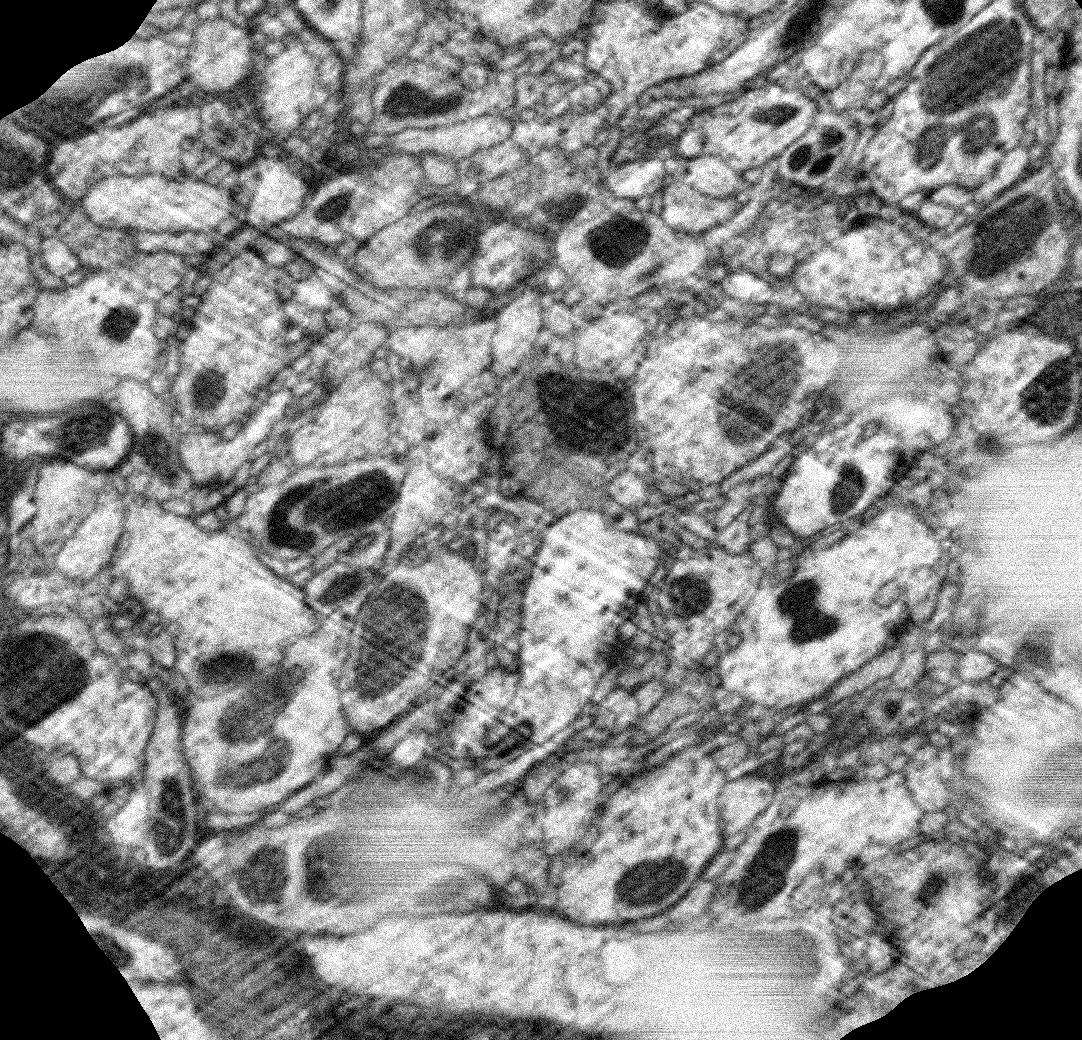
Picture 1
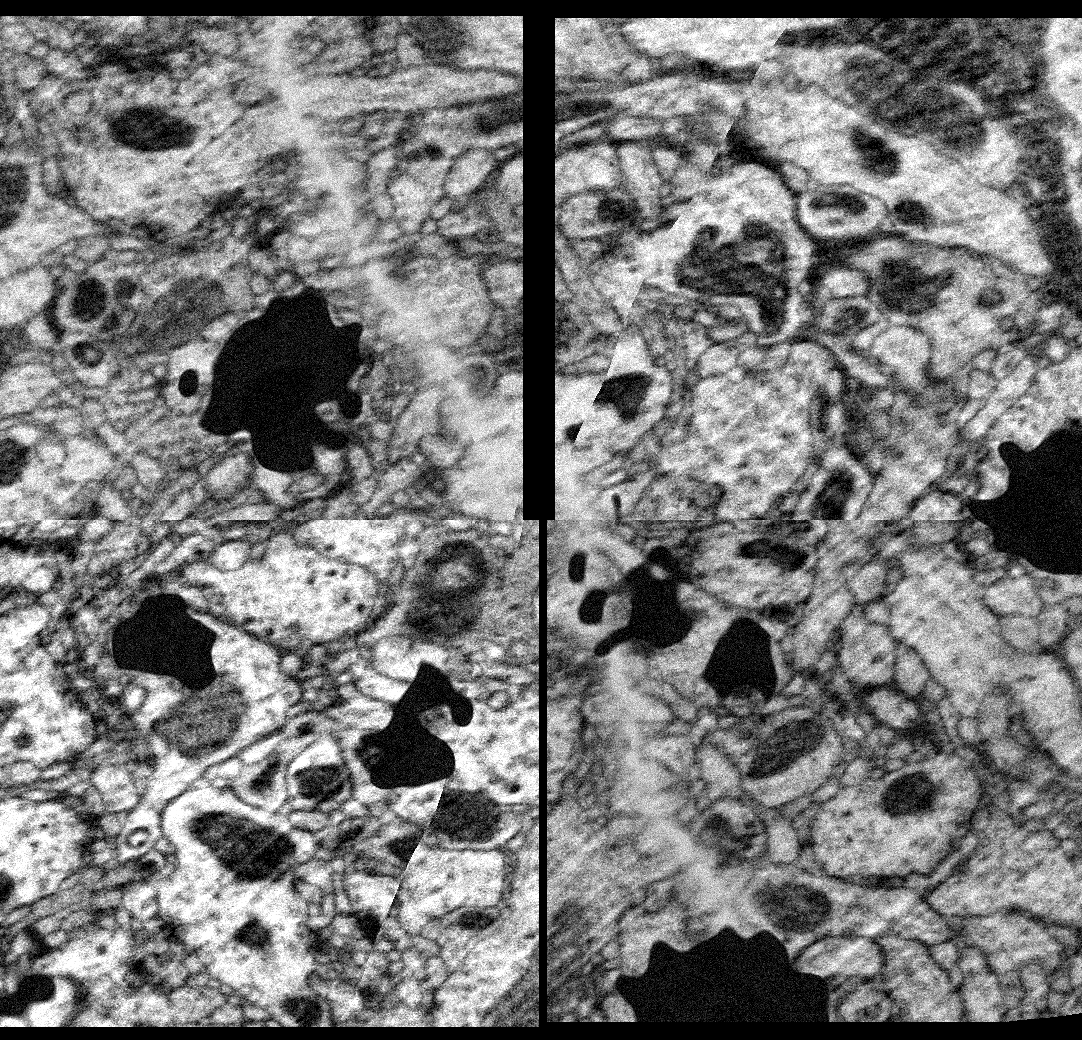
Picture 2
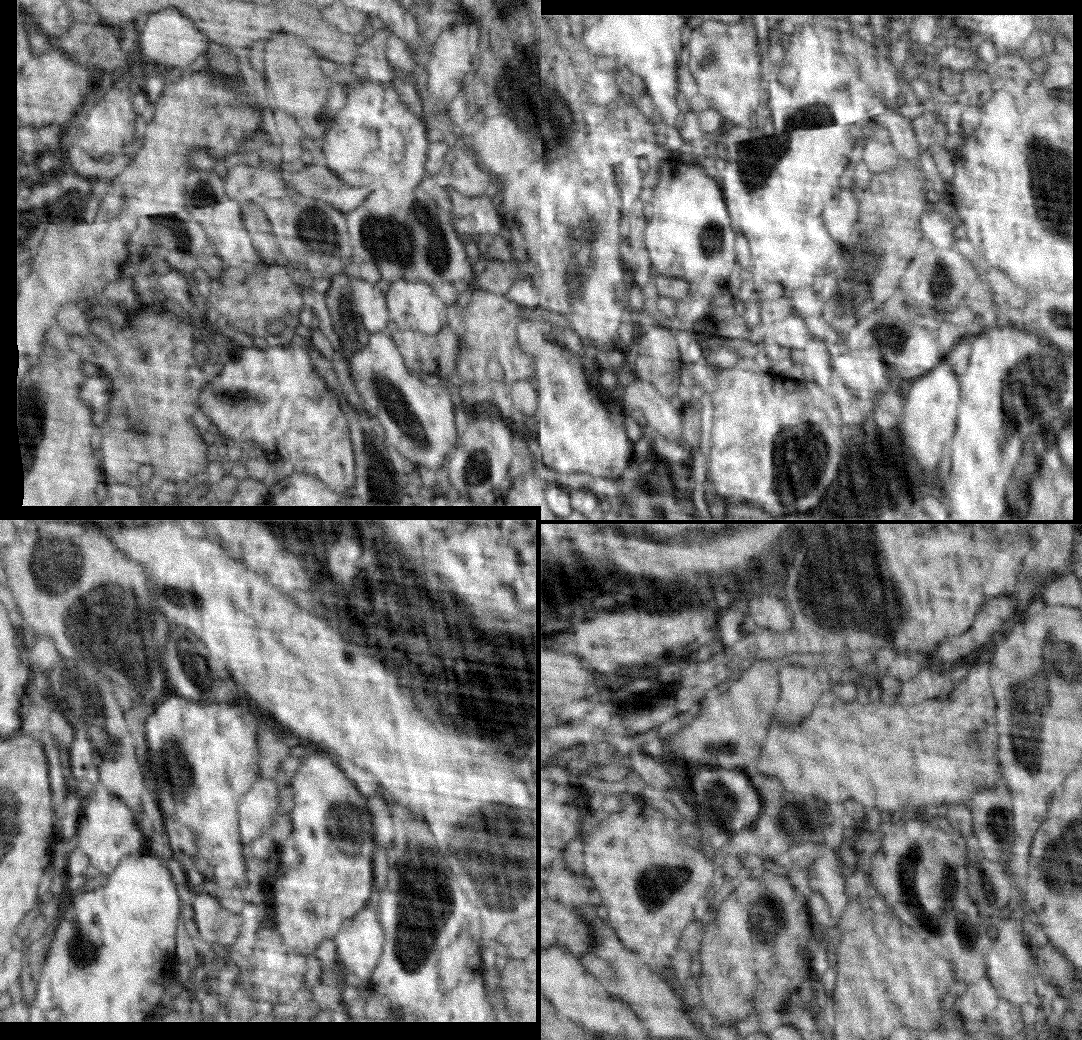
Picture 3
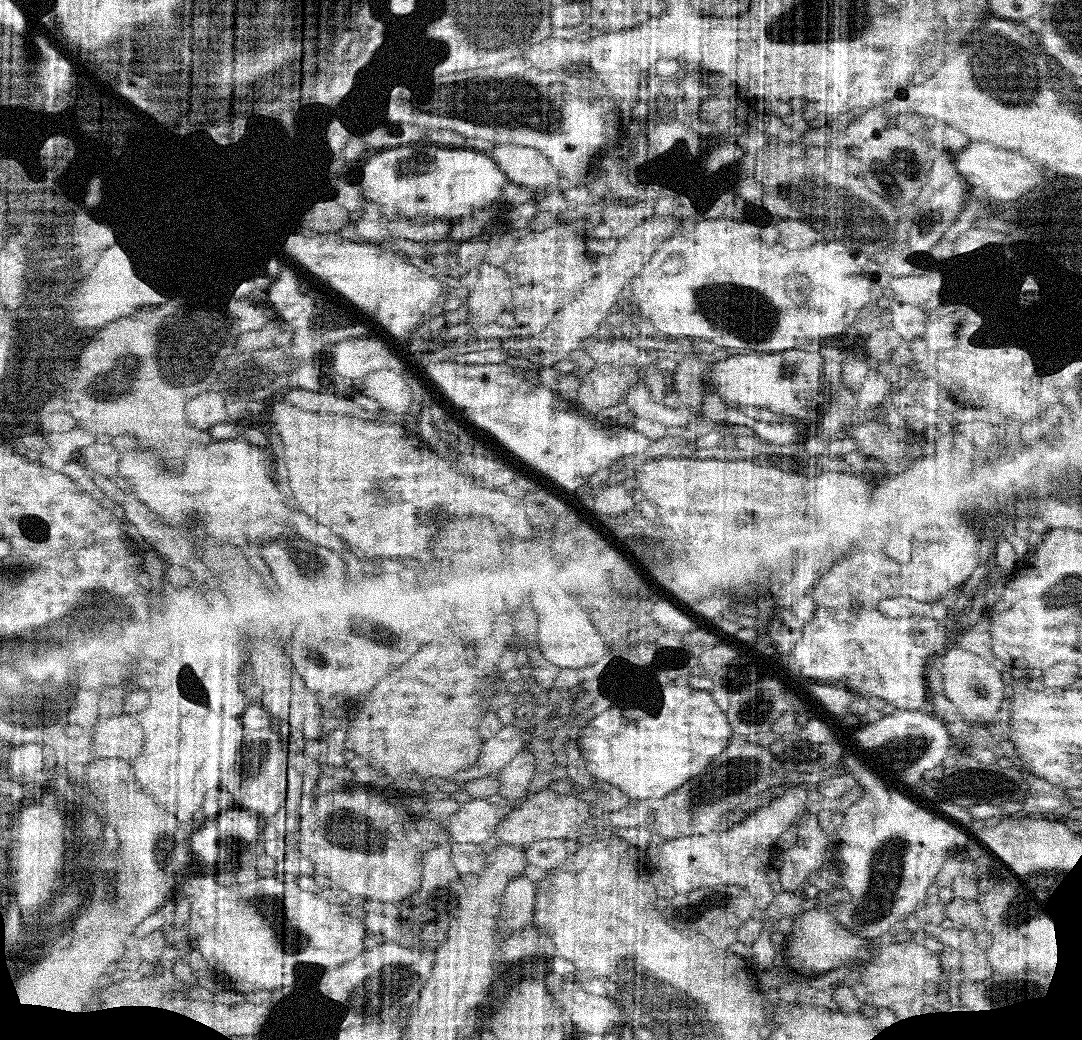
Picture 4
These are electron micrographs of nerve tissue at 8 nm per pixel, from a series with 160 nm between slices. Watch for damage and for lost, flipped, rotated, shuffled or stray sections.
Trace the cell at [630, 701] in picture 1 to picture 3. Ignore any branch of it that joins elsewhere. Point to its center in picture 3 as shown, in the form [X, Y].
[219, 927]

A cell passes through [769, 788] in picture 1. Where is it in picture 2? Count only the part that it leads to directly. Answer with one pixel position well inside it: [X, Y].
[473, 170]

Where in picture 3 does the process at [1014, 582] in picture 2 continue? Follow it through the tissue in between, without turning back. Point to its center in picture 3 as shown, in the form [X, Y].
[799, 690]

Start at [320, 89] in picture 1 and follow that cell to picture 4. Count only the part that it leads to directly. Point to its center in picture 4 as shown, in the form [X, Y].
[593, 1015]

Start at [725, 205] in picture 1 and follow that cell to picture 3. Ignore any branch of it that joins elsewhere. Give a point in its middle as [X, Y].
[413, 306]

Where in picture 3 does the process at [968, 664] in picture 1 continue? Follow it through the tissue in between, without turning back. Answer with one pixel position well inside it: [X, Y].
[936, 227]

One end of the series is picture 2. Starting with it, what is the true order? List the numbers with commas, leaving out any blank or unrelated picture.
2, 4, 3, 1

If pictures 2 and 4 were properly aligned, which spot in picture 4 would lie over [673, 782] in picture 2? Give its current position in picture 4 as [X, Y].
[474, 847]

